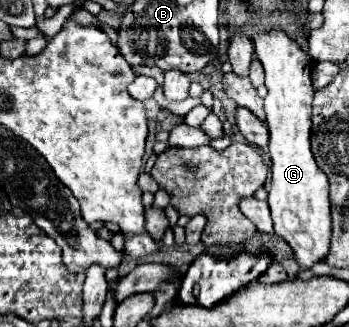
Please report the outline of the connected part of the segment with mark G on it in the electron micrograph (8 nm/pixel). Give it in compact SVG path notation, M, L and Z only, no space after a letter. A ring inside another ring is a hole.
M282 30L258 32L254 46L256 58L266 70L268 88L264 110L270 130L268 152L272 158L272 188L268 194L268 204L272 210L274 232L288 242L300 270L310 270L316 262L326 258L332 238L328 178L318 168L310 150L310 114L314 96L312 60Z

